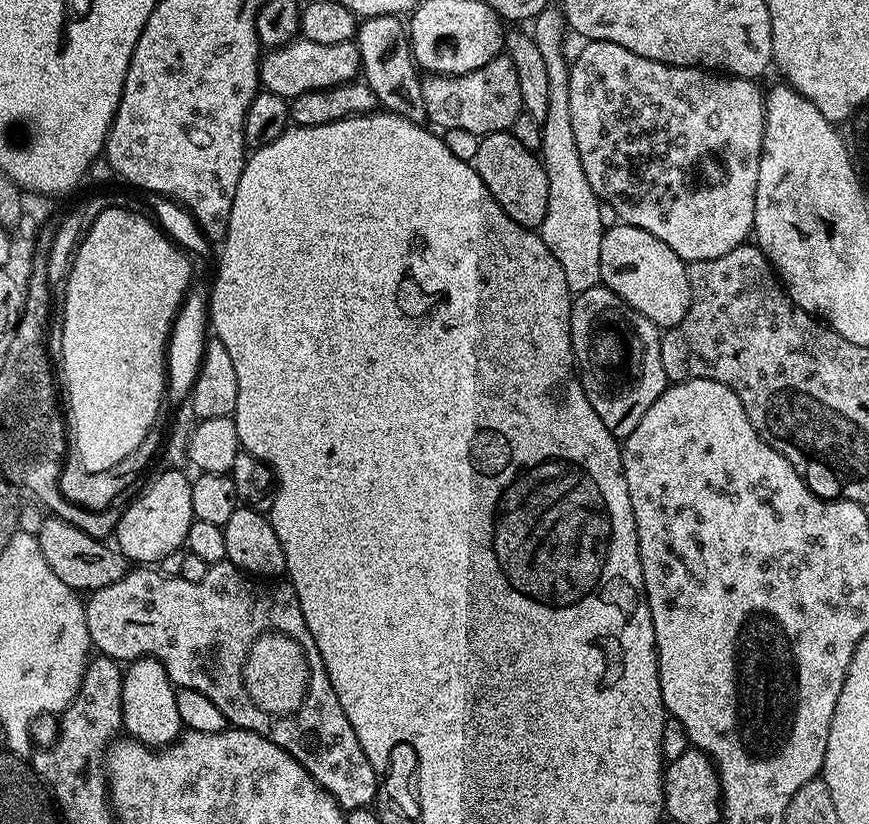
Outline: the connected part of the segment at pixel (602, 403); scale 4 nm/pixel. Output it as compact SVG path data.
M597 286L575 293L570 314L570 334L580 385L584 387L586 398L590 398L590 406L594 406L594 414L602 418L602 426L606 426L612 436L628 436L634 426L642 422L642 414L646 414L646 410L654 406L658 394L662 394L670 383L666 370L662 370L661 329L638 314L638 310L631 308L622 298L618 298L618 294L614 294L609 288Z

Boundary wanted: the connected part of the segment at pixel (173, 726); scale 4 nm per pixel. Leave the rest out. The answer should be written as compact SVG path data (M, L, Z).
M143 656L140 660L131 661L123 669L122 682L122 725L129 737L142 742L147 748L165 748L174 743L182 731L178 718L177 687L166 674L160 660L152 656Z

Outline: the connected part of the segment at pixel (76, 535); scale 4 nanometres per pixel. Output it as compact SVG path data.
M59 518L45 519L38 535L42 546L42 558L66 582L66 586L76 589L80 594L91 594L97 588L110 586L110 582L118 582L130 570L129 561L111 543L95 540L90 534L78 530L73 524L67 524Z

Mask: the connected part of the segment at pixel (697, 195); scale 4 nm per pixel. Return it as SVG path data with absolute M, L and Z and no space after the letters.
M590 40L583 46L585 48L577 54L576 60L574 56L568 70L570 122L574 126L574 142L578 142L578 158L582 158L582 170L586 170L586 178L590 178L590 186L601 201L618 210L623 223L646 230L654 234L654 238L666 242L666 246L670 246L670 250L674 250L685 262L718 258L722 254L730 254L730 250L745 243L753 235L758 166L760 153L764 151L765 93L759 92L753 81L713 74L703 68L679 68L673 64L663 64L642 58L634 54L634 50L626 50L626 46L618 46L614 42Z

